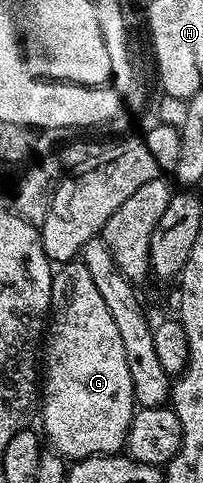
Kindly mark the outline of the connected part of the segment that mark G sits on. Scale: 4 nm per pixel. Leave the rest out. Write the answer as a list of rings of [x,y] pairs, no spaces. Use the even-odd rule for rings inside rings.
[[[79,261],[60,264],[54,270],[51,285],[50,316],[43,335],[43,390],[39,395],[39,415],[48,446],[67,461],[96,455],[116,455],[125,446],[125,438],[133,420],[135,400],[131,372],[127,370],[127,356],[123,353],[123,337],[115,325],[111,312],[99,294],[87,265]]]

